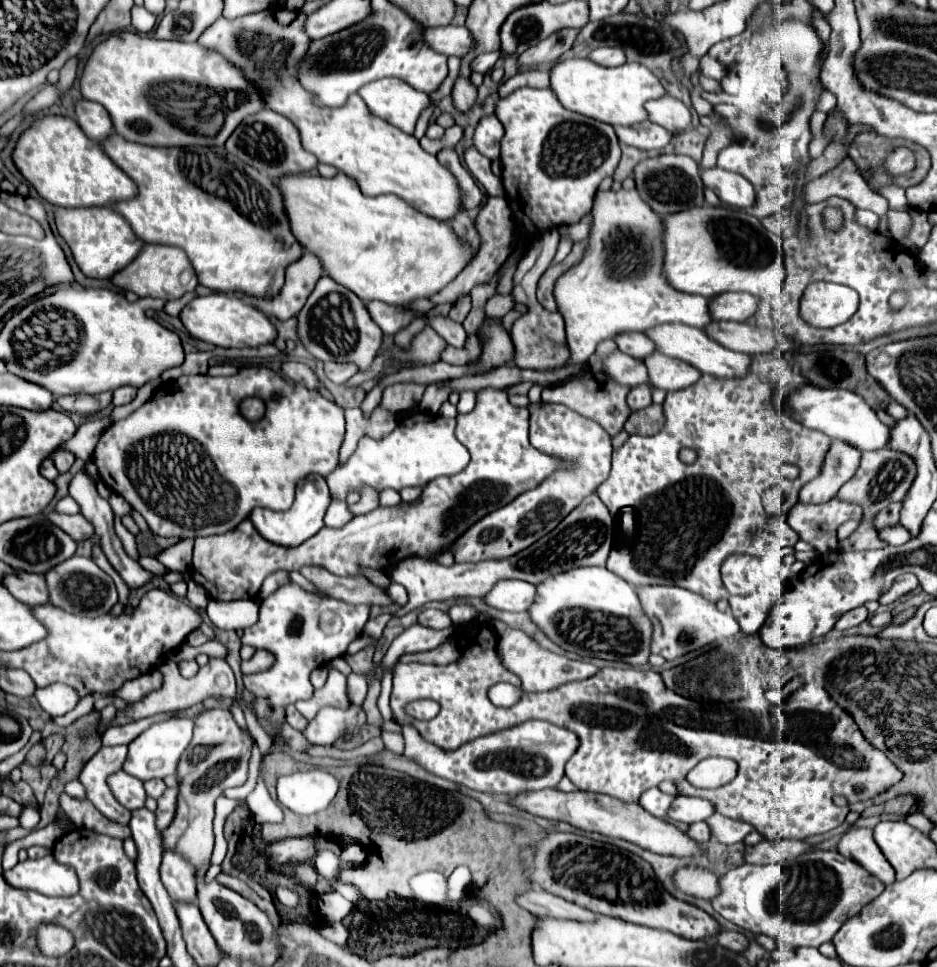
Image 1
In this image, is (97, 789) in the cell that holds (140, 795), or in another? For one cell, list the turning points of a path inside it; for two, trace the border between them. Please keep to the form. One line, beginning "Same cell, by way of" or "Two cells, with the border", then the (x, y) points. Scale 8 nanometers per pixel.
Two cells, with the border (122, 770), (110, 774), (106, 782), (114, 798), (124, 808), (131, 811)

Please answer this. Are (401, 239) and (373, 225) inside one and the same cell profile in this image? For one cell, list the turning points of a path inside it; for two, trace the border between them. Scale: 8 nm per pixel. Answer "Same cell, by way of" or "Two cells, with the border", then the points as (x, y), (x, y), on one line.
Same cell, by way of (405, 233)

